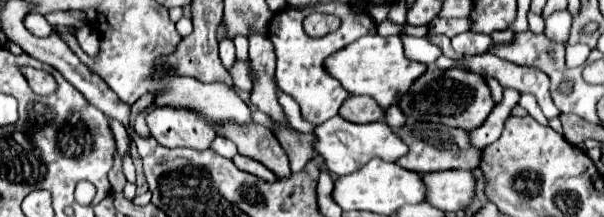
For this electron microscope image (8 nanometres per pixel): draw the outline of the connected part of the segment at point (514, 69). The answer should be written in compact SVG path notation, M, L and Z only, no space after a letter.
M482 54L472 58L472 68L478 74L490 74L498 78L498 82L506 88L518 88L518 92L532 92L538 98L540 108L544 110L546 118L560 116L560 110L554 106L552 96L550 96L550 78L538 70L538 68L528 68L528 66L518 66L512 62L506 62L494 54Z

